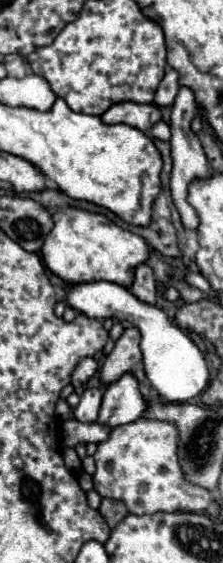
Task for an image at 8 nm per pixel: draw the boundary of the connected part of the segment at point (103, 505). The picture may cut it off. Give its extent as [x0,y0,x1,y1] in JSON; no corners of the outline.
[98,498,128,528]

